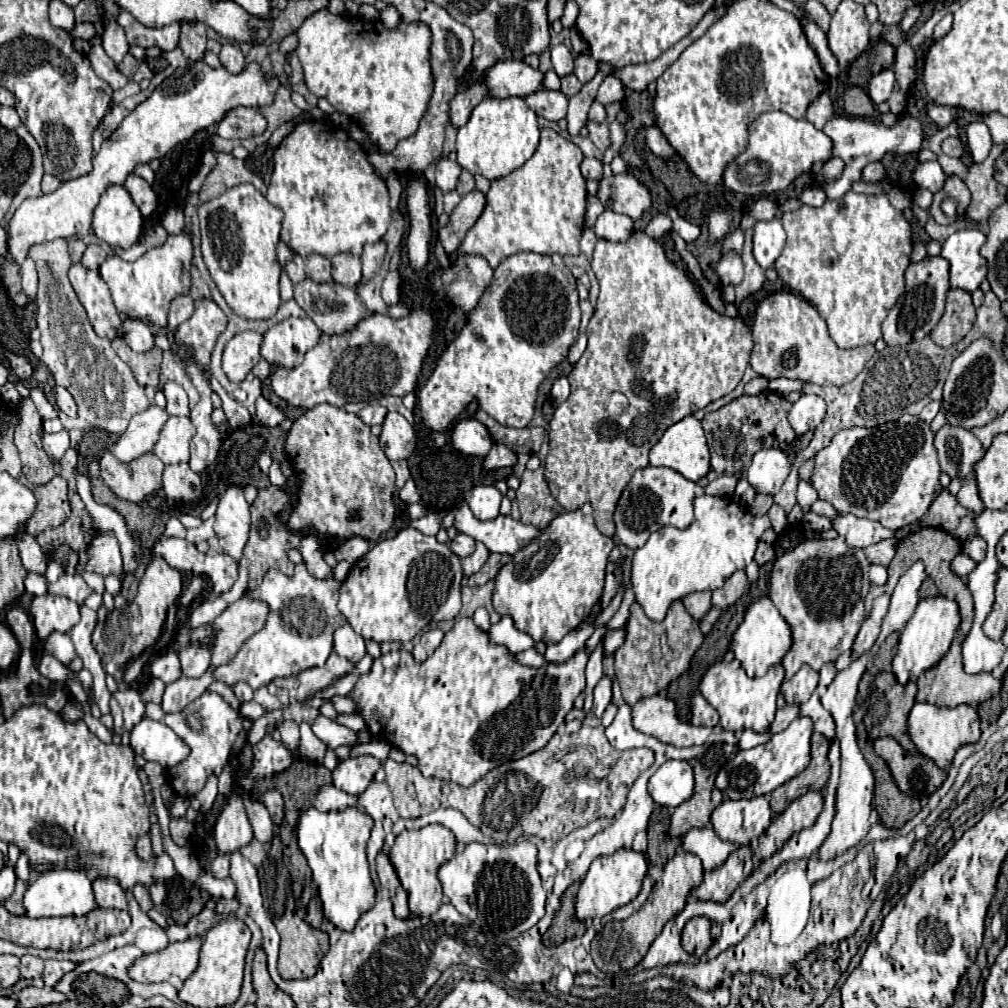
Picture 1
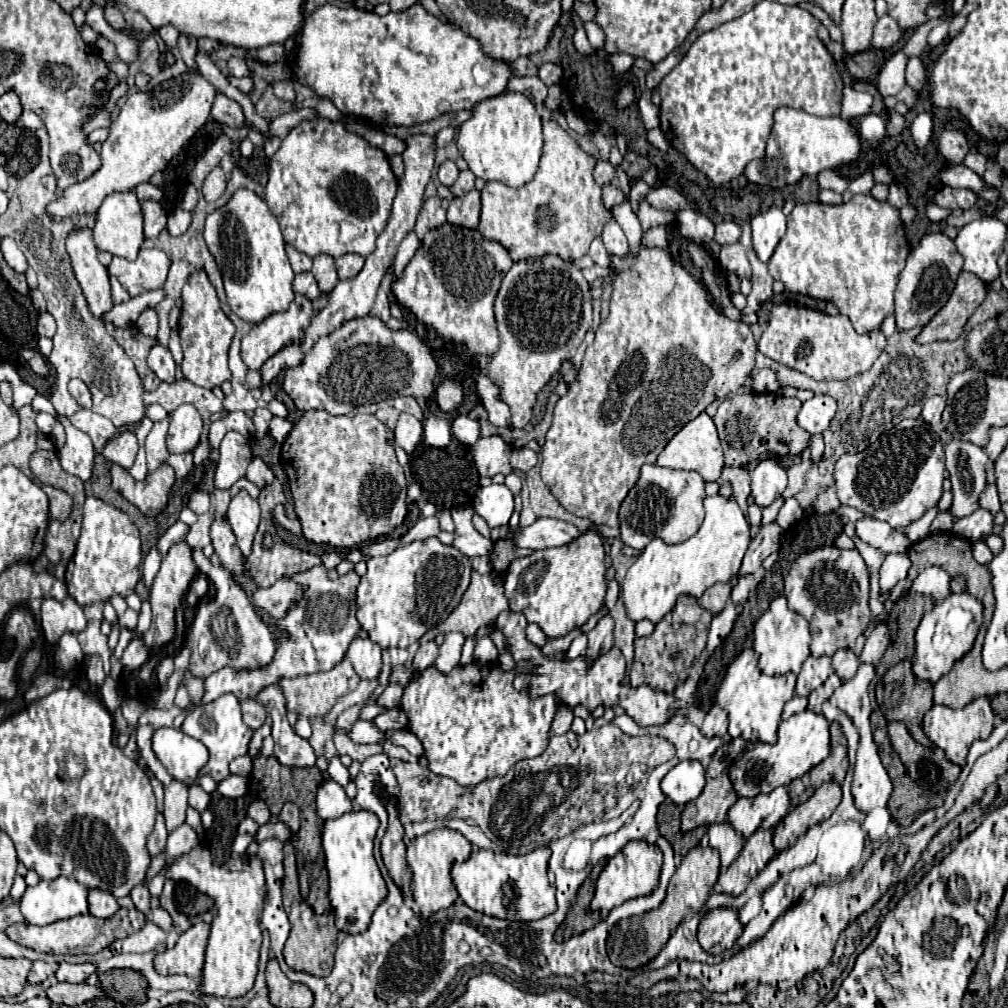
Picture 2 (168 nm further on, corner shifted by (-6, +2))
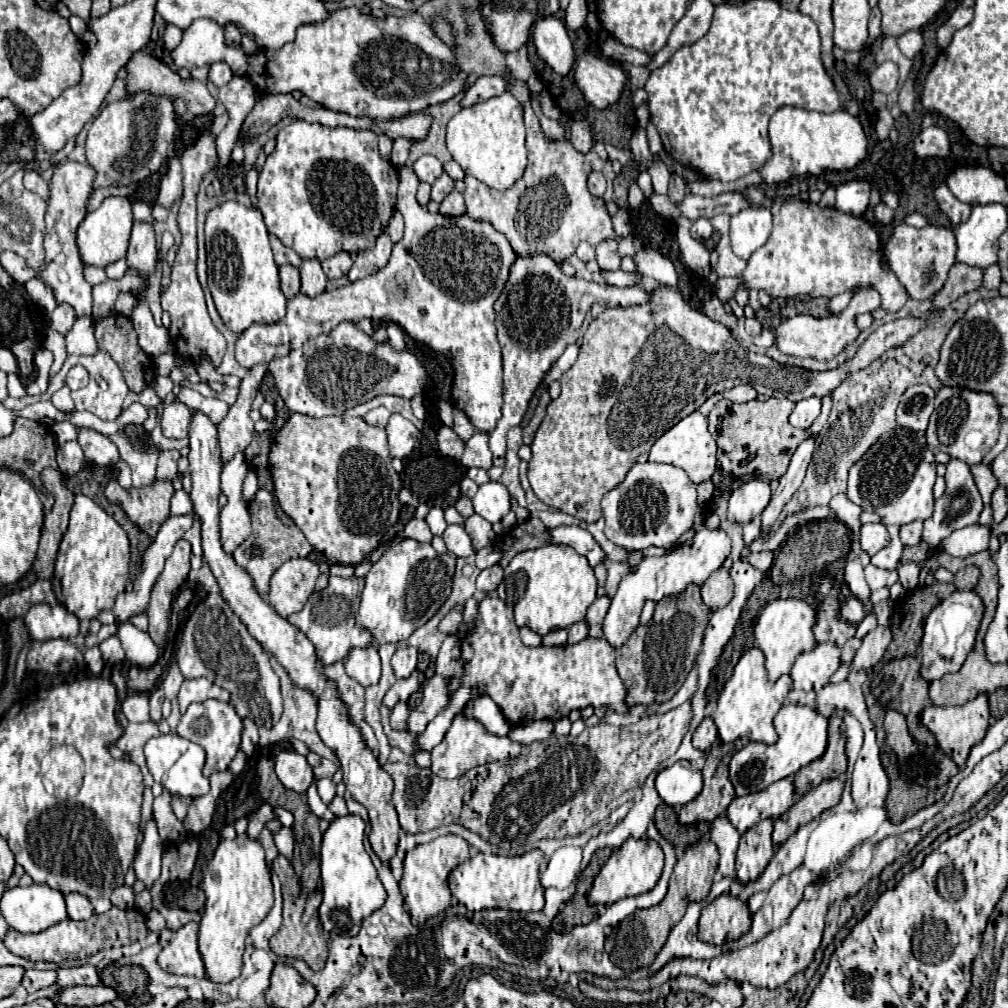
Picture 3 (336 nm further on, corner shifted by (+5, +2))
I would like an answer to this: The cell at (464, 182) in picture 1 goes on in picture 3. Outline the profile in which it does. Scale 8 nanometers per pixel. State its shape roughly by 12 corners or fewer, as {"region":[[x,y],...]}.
{"region":[[448,173],[432,183],[432,199],[440,203],[454,189]]}

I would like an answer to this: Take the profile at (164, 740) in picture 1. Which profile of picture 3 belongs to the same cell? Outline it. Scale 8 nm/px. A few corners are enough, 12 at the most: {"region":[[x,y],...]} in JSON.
{"region":[[180,735],[146,743],[148,769],[178,797],[210,791],[204,749]]}

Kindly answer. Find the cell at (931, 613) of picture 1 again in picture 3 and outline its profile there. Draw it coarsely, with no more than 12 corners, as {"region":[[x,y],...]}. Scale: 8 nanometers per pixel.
{"region":[[954,591],[924,623],[922,677],[956,673],[984,615]]}

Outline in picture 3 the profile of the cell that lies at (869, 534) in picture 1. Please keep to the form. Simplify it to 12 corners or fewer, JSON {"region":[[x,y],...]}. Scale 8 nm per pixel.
{"region":[[882,523],[860,529],[860,545],[876,555],[890,543]]}

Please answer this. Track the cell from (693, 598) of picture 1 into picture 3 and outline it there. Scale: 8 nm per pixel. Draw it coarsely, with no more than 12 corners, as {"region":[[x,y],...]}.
{"region":[[720,567],[704,581],[702,599],[712,611],[734,597],[732,577]]}

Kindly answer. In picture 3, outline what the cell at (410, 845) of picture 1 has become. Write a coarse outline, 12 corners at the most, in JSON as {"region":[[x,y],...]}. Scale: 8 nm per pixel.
{"region":[[438,837],[406,853],[400,891],[414,925],[452,905],[448,873],[468,841]]}

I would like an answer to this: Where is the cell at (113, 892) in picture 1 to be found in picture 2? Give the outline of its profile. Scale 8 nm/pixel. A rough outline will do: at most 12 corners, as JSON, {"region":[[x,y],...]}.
{"region":[[89,891],[91,915],[107,919],[119,903],[109,891]]}

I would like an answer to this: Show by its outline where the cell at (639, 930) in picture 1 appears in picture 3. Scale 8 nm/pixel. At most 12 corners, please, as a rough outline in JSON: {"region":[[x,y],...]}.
{"region":[[690,845],[662,903],[632,913],[606,939],[630,973],[650,967],[688,903],[712,887],[718,847]]}

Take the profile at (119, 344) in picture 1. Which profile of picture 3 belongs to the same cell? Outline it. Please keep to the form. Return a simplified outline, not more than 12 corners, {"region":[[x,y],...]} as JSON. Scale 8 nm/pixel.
{"region":[[130,319],[96,323],[98,347],[120,367],[130,391],[144,391],[152,363]]}

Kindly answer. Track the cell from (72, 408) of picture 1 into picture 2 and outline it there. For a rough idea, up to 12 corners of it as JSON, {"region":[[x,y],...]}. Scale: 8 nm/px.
{"region":[[71,379],[69,393],[79,407],[91,407],[91,393],[81,379]]}

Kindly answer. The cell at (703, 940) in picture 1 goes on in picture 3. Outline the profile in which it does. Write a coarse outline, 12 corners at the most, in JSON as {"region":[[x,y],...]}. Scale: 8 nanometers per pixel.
{"region":[[720,895],[702,909],[700,939],[730,943],[750,931],[746,901]]}

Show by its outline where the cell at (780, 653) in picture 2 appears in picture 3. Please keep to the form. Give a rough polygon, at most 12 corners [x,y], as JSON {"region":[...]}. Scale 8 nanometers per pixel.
{"region":[[800,599],[768,603],[756,647],[768,679],[790,673],[812,651],[816,609]]}

